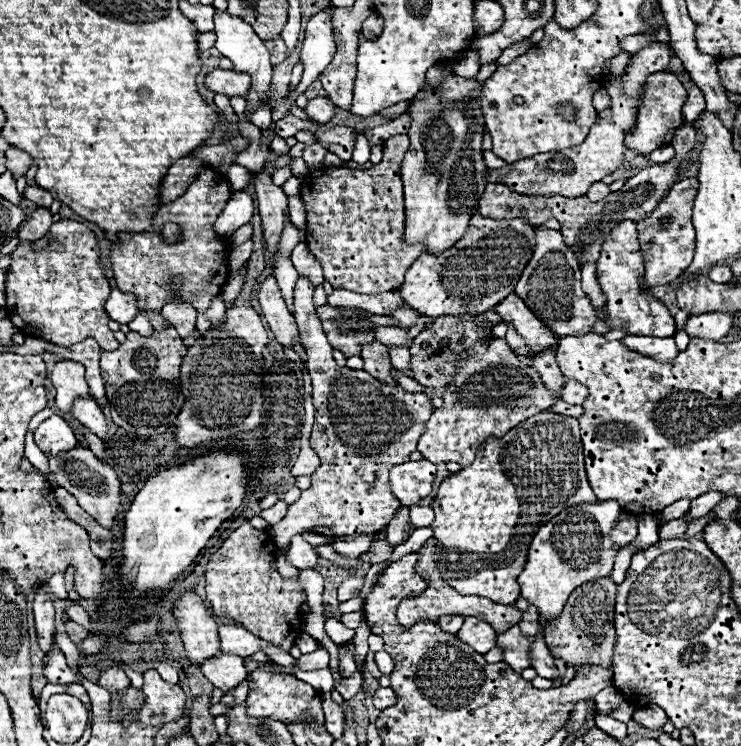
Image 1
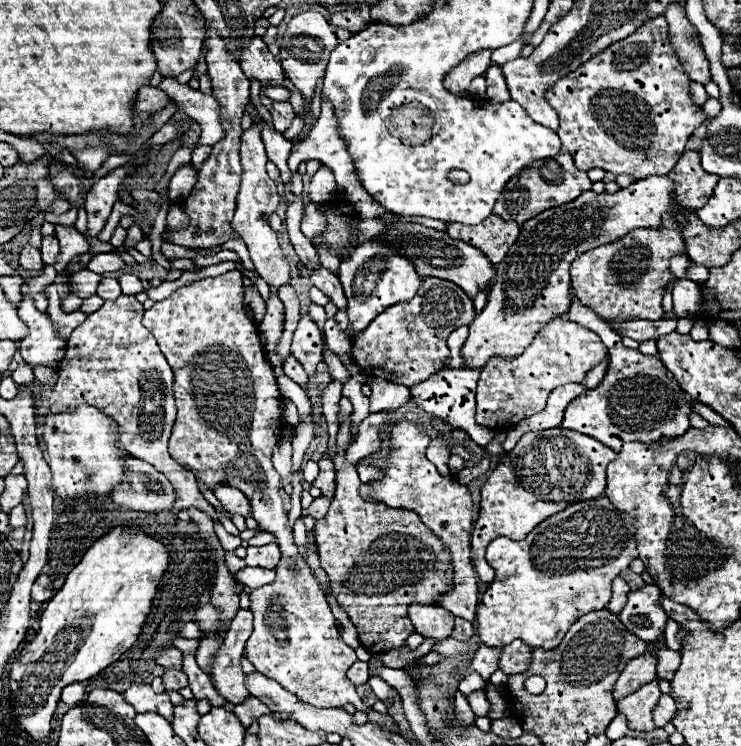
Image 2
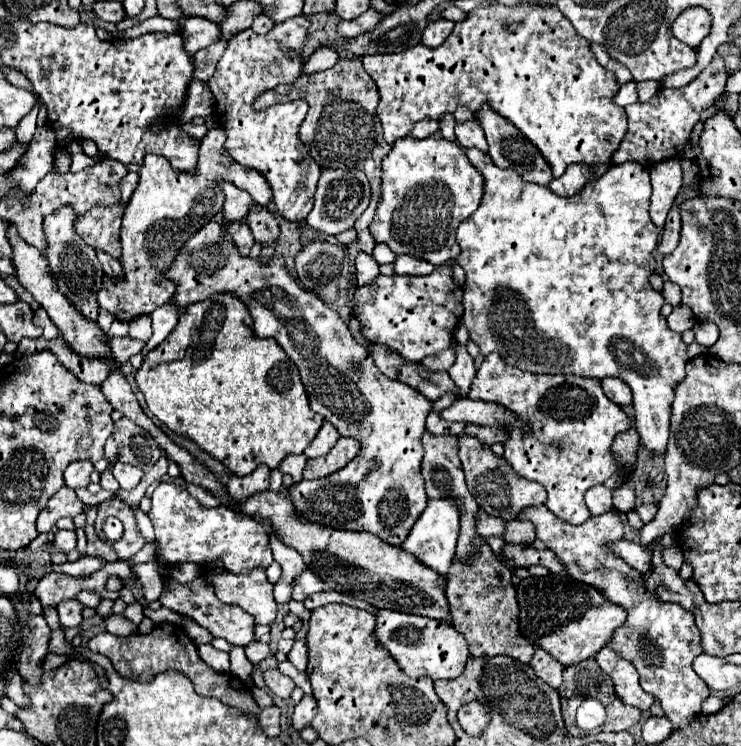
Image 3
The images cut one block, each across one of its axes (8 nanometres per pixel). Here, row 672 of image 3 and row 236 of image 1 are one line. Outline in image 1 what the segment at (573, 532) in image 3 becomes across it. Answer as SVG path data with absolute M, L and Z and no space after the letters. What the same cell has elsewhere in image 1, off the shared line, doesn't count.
M682 178L678 180L664 200L656 206L656 210L640 220L638 224L638 240L642 244L644 254L644 266L646 266L646 286L660 286L674 282L686 266L690 266L694 258L694 244L696 244L696 230L692 226L692 208L694 200L698 196L698 178Z

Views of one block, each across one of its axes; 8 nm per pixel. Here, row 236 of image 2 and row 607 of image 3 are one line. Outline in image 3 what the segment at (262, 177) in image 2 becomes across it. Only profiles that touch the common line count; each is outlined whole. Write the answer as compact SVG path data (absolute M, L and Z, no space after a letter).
M254 568L250 574L210 574L204 576L212 584L218 600L244 608L256 624L272 624L276 618L276 600L272 596L272 582L262 568Z

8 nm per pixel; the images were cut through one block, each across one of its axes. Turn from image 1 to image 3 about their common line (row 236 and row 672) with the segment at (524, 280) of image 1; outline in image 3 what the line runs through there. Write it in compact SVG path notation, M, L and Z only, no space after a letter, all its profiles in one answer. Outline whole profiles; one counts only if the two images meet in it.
M536 648L534 656L530 660L530 666L536 672L536 676L546 680L552 688L560 688L564 666L556 658L552 658L548 652L544 652L542 648Z

